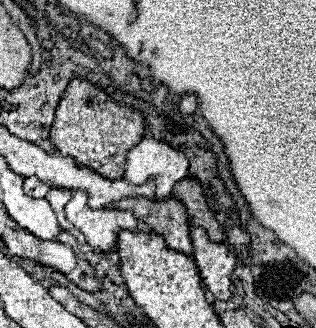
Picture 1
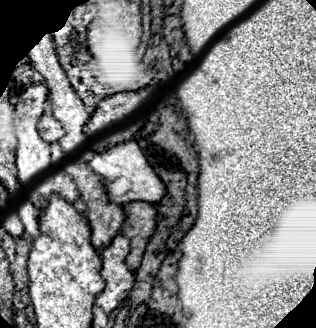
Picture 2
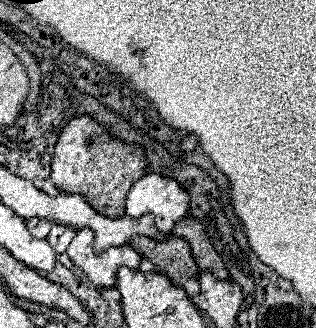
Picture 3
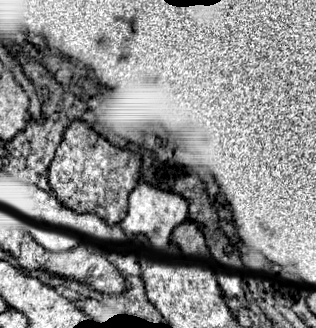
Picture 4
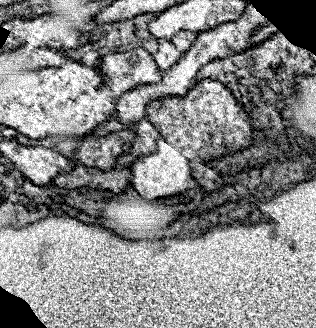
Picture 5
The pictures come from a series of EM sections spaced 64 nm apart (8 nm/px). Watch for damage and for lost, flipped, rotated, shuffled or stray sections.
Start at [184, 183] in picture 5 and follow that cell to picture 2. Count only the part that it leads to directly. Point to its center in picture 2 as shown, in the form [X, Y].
[129, 160]

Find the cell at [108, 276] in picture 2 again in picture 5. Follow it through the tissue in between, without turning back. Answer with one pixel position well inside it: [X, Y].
[40, 165]

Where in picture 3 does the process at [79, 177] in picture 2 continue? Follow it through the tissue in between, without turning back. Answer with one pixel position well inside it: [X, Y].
[174, 256]

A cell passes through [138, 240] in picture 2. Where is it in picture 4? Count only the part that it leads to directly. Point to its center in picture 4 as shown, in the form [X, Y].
[188, 236]

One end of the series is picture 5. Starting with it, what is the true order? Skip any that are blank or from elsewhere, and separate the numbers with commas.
5, 3, 1, 4, 2

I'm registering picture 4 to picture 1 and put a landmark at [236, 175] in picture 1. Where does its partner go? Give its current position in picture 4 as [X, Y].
[235, 212]

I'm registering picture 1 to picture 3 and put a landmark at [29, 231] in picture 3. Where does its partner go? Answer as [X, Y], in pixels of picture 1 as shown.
[28, 189]

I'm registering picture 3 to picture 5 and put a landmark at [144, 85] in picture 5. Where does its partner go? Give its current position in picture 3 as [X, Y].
[99, 231]

